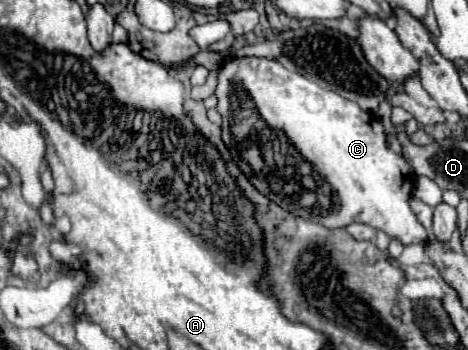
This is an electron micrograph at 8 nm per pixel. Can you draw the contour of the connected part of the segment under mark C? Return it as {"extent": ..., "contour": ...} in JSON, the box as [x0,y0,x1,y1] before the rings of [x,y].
{"extent":[216,54,428,244],"contour":[[[230,54],[224,58],[224,62],[222,62],[220,70],[218,70],[216,96],[218,96],[218,110],[222,114],[222,140],[230,148],[234,162],[246,174],[246,178],[262,194],[266,194],[272,202],[276,202],[284,210],[288,210],[288,212],[292,212],[292,214],[296,214],[296,216],[300,216],[304,220],[318,222],[318,224],[322,224],[326,228],[342,228],[342,226],[348,226],[350,222],[362,222],[362,224],[368,224],[372,228],[384,230],[388,236],[398,238],[402,244],[424,244],[428,240],[428,234],[426,234],[424,226],[416,220],[414,212],[410,210],[410,196],[412,196],[412,186],[414,186],[414,174],[410,174],[408,162],[400,154],[396,154],[396,152],[392,152],[388,148],[386,132],[384,132],[384,126],[380,124],[380,120],[376,116],[372,116],[370,112],[364,112],[356,102],[338,96],[332,90],[320,88],[316,82],[304,78],[302,74],[286,70],[282,64],[278,64],[274,60],[266,60],[266,58],[232,58],[230,60]]]}

